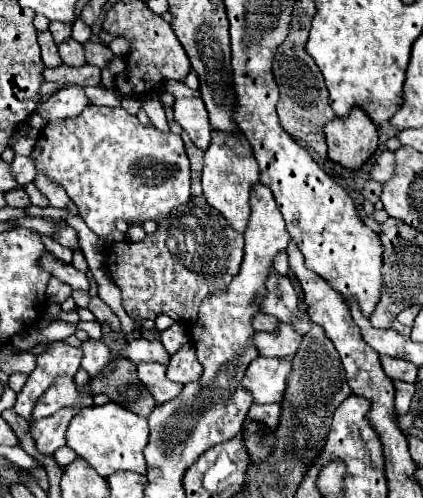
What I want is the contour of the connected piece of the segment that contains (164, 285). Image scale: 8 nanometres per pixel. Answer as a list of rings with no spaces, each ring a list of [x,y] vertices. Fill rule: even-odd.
[[[191,197],[191,211],[177,211],[161,221],[155,233],[143,241],[109,243],[107,269],[115,285],[121,289],[123,309],[135,321],[135,331],[141,323],[165,313],[175,321],[191,321],[197,317],[203,297],[225,289],[239,273],[243,259],[243,233],[235,233],[227,219],[211,209],[205,197]],[[173,239],[173,251],[167,241]]]

